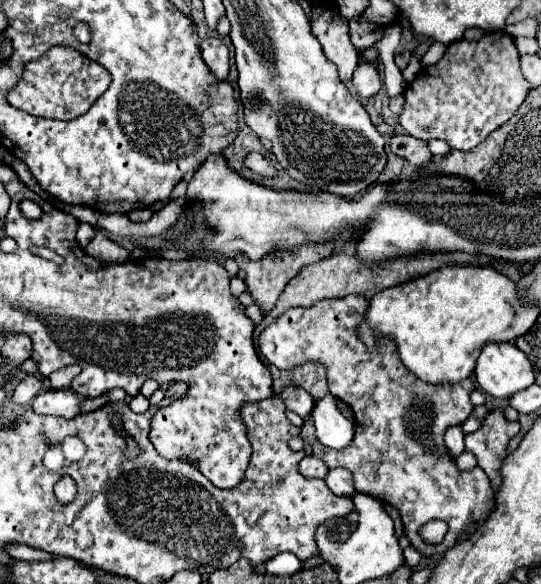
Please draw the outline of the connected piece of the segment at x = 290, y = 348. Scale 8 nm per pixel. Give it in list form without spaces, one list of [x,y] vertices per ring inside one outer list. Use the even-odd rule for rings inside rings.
[[[346,296],[340,300],[324,300],[310,308],[292,308],[286,314],[282,314],[276,322],[272,322],[262,334],[260,334],[260,352],[266,356],[270,364],[274,364],[280,370],[290,370],[296,366],[302,366],[306,362],[318,362],[326,369],[326,379],[329,390],[338,400],[346,402],[356,420],[356,434],[348,448],[344,450],[330,450],[316,442],[314,456],[324,460],[330,468],[346,468],[352,472],[354,488],[356,492],[370,494],[374,498],[382,498],[380,502],[386,502],[394,506],[400,516],[404,518],[404,528],[410,538],[410,544],[420,550],[424,556],[432,554],[444,554],[446,548],[450,548],[464,530],[474,526],[474,522],[482,520],[494,498],[494,490],[488,482],[488,476],[476,468],[476,474],[472,472],[460,472],[456,468],[454,458],[448,454],[444,446],[444,432],[450,426],[456,426],[464,422],[470,412],[470,392],[474,390],[472,380],[456,382],[456,384],[428,384],[416,378],[398,358],[396,348],[392,342],[382,342],[380,354],[368,352],[368,348],[360,342],[356,336],[358,322],[364,318],[364,310],[368,308],[368,300],[362,296]],[[430,520],[444,520],[448,524],[448,534],[442,544],[428,544],[420,536],[420,528]]]

